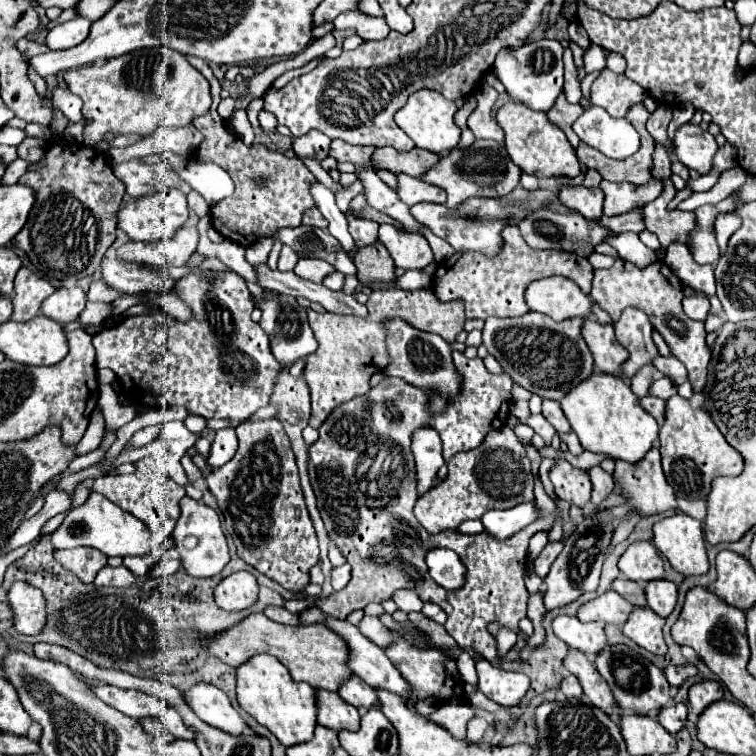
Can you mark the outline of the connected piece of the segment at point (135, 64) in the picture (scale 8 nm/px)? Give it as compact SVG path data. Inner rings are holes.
M153 47L153 49L137 49L121 57L105 59L81 69L71 69L67 73L67 85L71 93L79 95L83 99L83 117L85 117L85 129L83 129L83 143L89 147L95 147L105 133L119 133L119 135L141 135L149 137L153 131L159 127L185 127L189 125L195 117L207 115L211 109L211 87L207 79L197 71L185 55L169 49L169 47ZM169 67L169 77L165 83L165 89L161 91L159 85L155 83L155 69L167 69Z

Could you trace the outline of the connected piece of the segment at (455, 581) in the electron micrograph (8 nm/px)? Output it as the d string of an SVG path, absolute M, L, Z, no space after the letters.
M433 549L427 555L429 575L445 589L457 589L465 577L465 565L461 559L447 549Z

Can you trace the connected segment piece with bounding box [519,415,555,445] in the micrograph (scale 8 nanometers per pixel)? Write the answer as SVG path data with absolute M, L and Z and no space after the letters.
M531 415L527 420L519 420L519 423L533 427L533 429L535 429L535 433L537 433L537 435L541 435L541 437L545 439L545 445L549 445L549 443L551 443L551 437L553 437L555 429L549 425L549 421L547 421L543 415Z

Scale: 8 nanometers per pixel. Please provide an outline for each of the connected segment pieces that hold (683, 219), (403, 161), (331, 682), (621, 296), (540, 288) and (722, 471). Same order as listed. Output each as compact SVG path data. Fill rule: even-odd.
M663 179L661 195L643 207L645 227L655 233L661 241L661 247L671 243L689 243L691 233L697 229L697 217L693 211L669 209L669 201L677 195L677 189L671 179Z
M377 147L371 161L375 163L375 169L389 169L391 173L409 173L419 177L425 171L429 171L435 163L439 163L441 155L419 149L419 147L413 147L411 151L397 151L393 147Z
M251 613L243 621L219 631L217 635L213 633L209 637L197 639L197 643L201 643L207 653L213 653L231 667L239 667L257 653L269 653L289 669L295 681L305 681L311 687L327 691L337 691L337 687L351 673L347 667L347 647L339 635L333 635L333 631L321 625L281 625L269 619L265 613Z
M617 259L613 263L613 267L609 267L609 269L597 269L595 277L593 277L591 299L595 299L599 303L599 307L611 315L613 323L621 317L621 311L627 307L637 307L637 309L645 311L653 329L663 335L663 339L671 347L673 355L685 363L693 391L701 391L705 387L707 365L711 359L711 353L705 345L707 333L705 333L703 321L693 321L683 313L683 309L681 309L683 283L671 273L671 269L663 261L655 261L649 267L639 269L629 261Z
M567 277L533 281L525 291L525 301L533 311L545 313L555 321L585 317L591 313L591 299Z
M673 395L667 399L667 417L663 427L659 429L661 441L661 457L663 457L663 471L667 483L673 487L679 499L707 499L711 491L711 481L719 475L739 475L743 471L745 459L743 455L733 449L723 433L713 423L711 415L705 409L693 409L687 399L681 395Z

